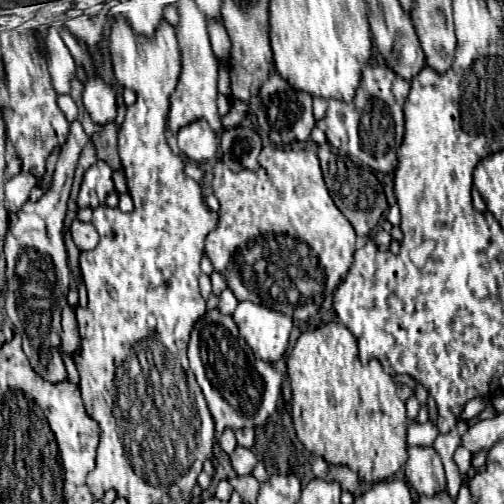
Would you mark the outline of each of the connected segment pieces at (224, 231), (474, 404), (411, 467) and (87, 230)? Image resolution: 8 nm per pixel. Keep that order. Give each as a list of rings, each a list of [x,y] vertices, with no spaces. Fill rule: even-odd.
[[[264,147],[258,155],[256,169],[242,169],[242,173],[234,173],[226,169],[222,161],[216,161],[212,173],[212,189],[220,201],[220,219],[218,227],[206,235],[206,255],[210,257],[214,269],[224,277],[226,285],[234,291],[238,301],[258,301],[264,307],[282,311],[298,321],[310,319],[320,309],[324,297],[332,293],[340,279],[348,273],[356,249],[354,227],[334,205],[324,185],[316,153]],[[278,233],[302,243],[248,243]]]
[[[480,397],[470,400],[465,406],[460,415],[462,420],[468,421],[484,410],[484,404]]]
[[[408,445],[408,461],[404,465],[406,481],[418,495],[434,497],[446,491],[446,477],[444,467],[434,451],[434,447],[418,447]]]
[[[74,219],[70,229],[72,229],[72,239],[80,251],[90,251],[98,245],[98,231],[94,229],[92,223],[84,223],[84,221]]]

